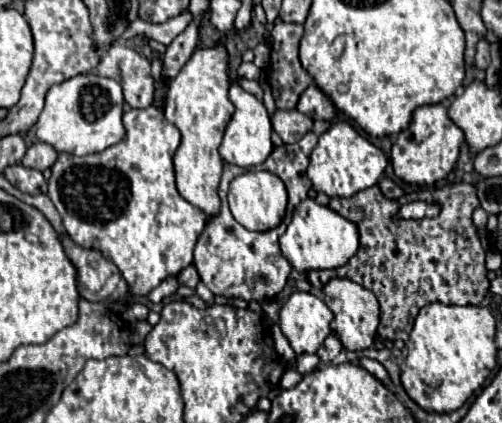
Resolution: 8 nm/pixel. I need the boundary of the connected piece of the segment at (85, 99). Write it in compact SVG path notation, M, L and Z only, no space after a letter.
M80 74L50 88L46 94L44 110L36 122L36 136L58 152L74 156L104 152L126 136L122 108L122 86L116 80L102 78L98 74Z

